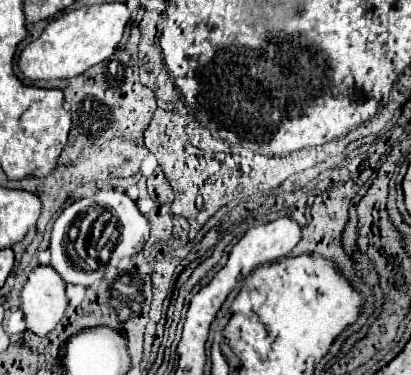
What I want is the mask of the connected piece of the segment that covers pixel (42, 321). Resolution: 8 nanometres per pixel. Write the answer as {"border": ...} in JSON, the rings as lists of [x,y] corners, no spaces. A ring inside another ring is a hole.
{"border":[[[38,266],[22,286],[20,300],[26,328],[36,336],[46,336],[66,312],[66,284],[50,266]]]}

